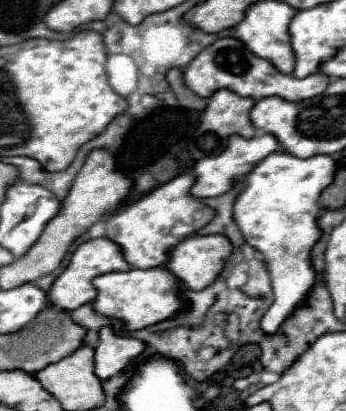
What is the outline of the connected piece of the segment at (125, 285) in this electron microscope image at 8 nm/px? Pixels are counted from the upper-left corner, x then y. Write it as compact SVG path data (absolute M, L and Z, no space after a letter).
M131 268L127 272L109 272L103 276L97 276L93 280L97 288L97 298L93 300L93 306L99 314L109 318L119 318L127 324L127 330L141 330L165 320L173 320L179 314L185 314L191 310L191 302L181 296L185 292L183 284L167 272L167 268Z

